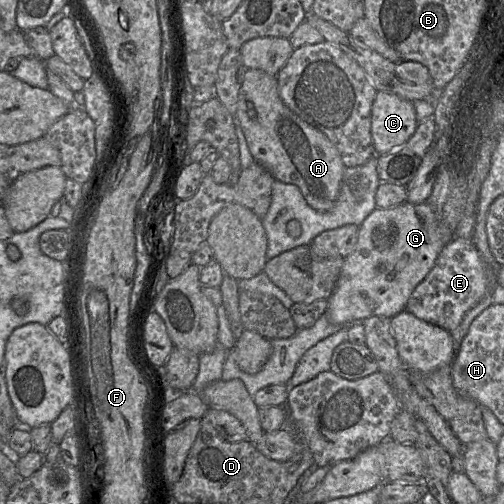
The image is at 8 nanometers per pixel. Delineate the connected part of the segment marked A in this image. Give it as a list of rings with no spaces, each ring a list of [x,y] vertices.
[[[246,69],[238,94],[234,119],[235,125],[240,125],[242,128],[255,162],[266,168],[274,179],[296,185],[307,204],[314,210],[328,212],[333,209],[345,170],[341,155],[325,134],[303,121],[283,103],[279,96],[276,76],[259,69]]]

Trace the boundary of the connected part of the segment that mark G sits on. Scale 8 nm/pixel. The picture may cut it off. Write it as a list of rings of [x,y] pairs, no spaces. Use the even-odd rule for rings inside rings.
[[[407,201],[387,209],[376,207],[376,209],[359,226],[358,242],[353,252],[344,259],[339,278],[334,291],[328,298],[328,307],[326,315],[329,321],[335,325],[362,323],[363,320],[371,316],[384,316],[392,318],[406,308],[409,297],[414,288],[428,275],[434,266],[442,249],[454,238],[453,232],[435,215],[433,209],[427,203],[412,204]]]

